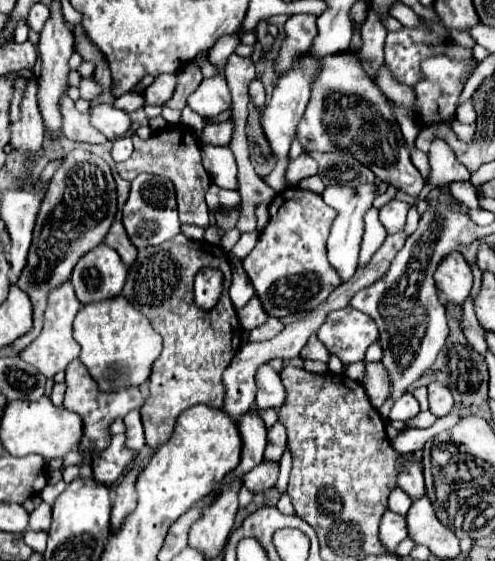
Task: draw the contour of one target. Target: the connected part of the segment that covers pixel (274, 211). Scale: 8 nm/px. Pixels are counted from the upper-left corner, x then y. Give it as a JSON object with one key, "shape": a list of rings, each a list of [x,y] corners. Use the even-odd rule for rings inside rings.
{"shape":[[[284,189],[270,203],[270,221],[262,229],[252,253],[244,259],[244,271],[270,317],[286,317],[312,311],[342,283],[326,259],[326,242],[336,211],[324,205],[318,193]]]}

